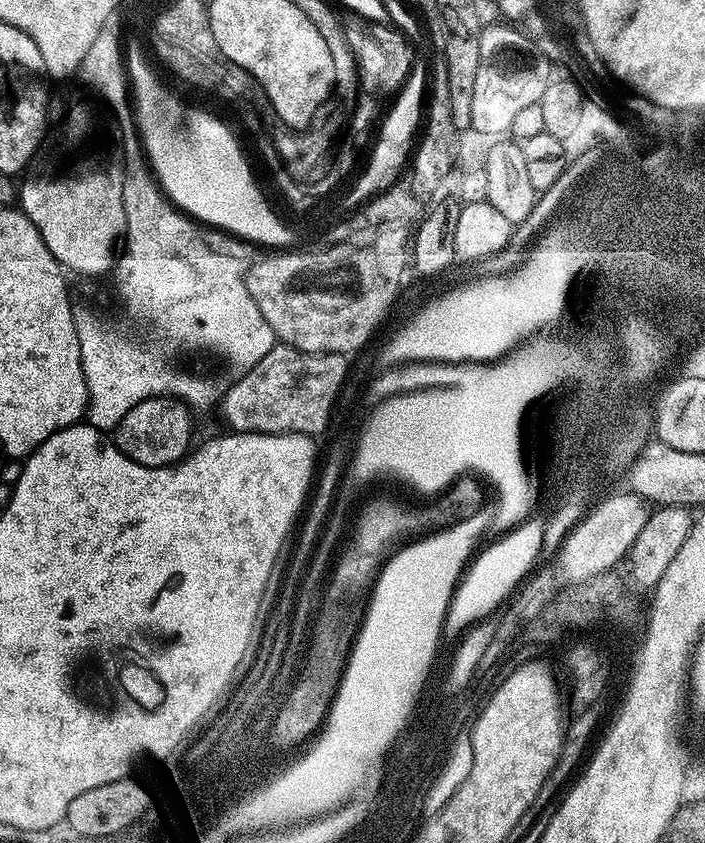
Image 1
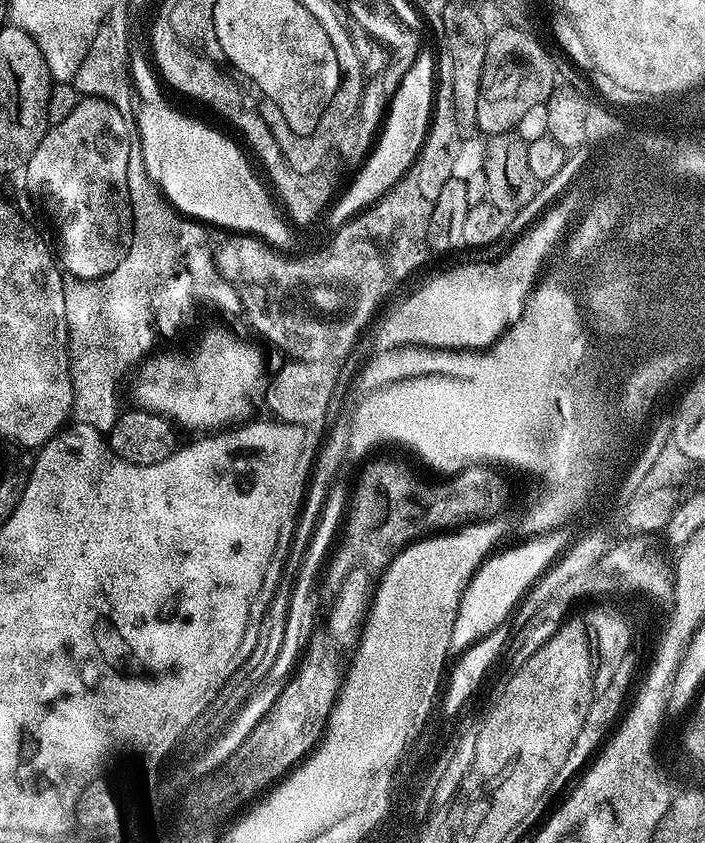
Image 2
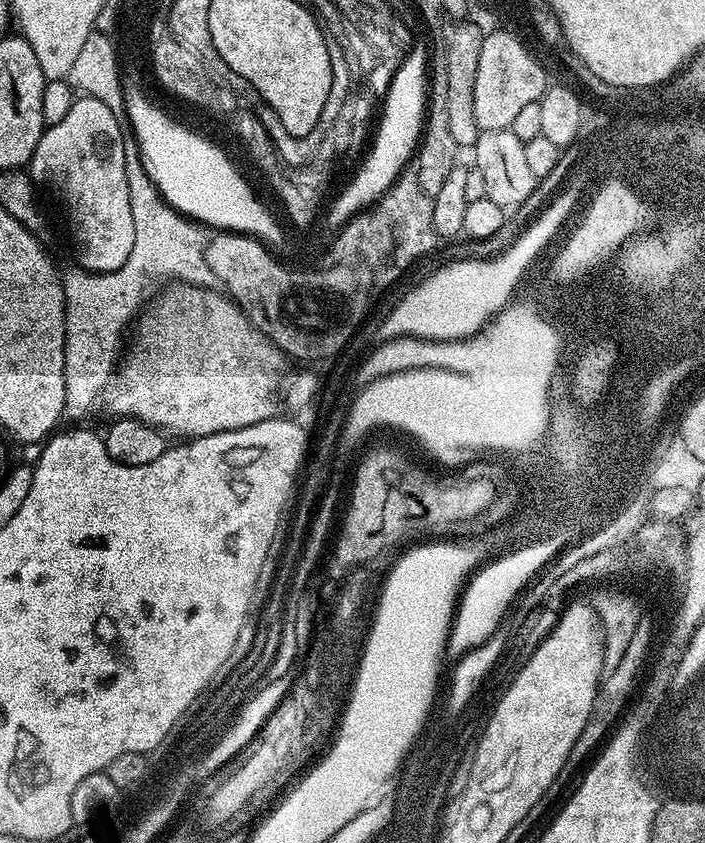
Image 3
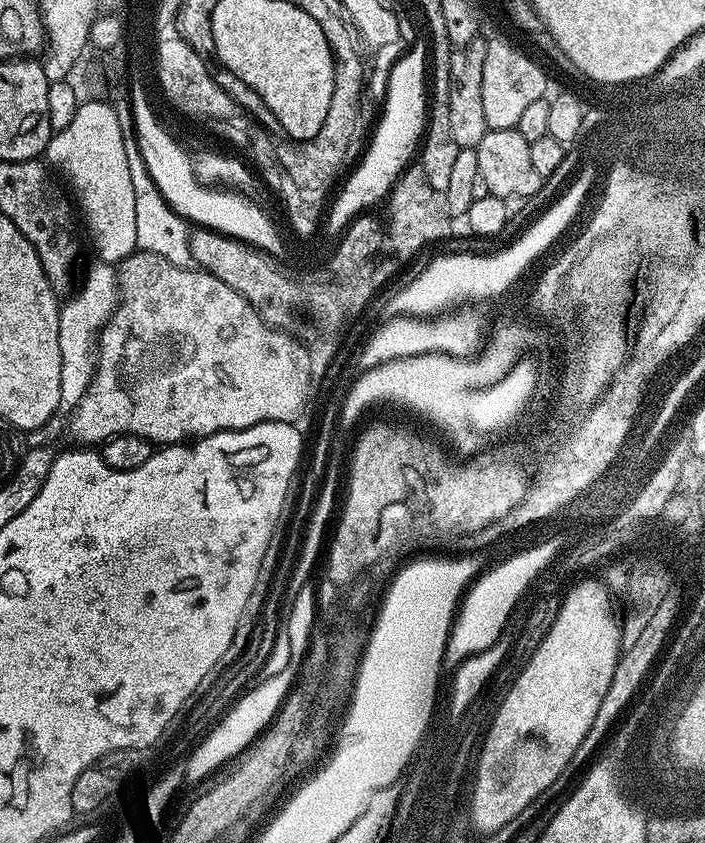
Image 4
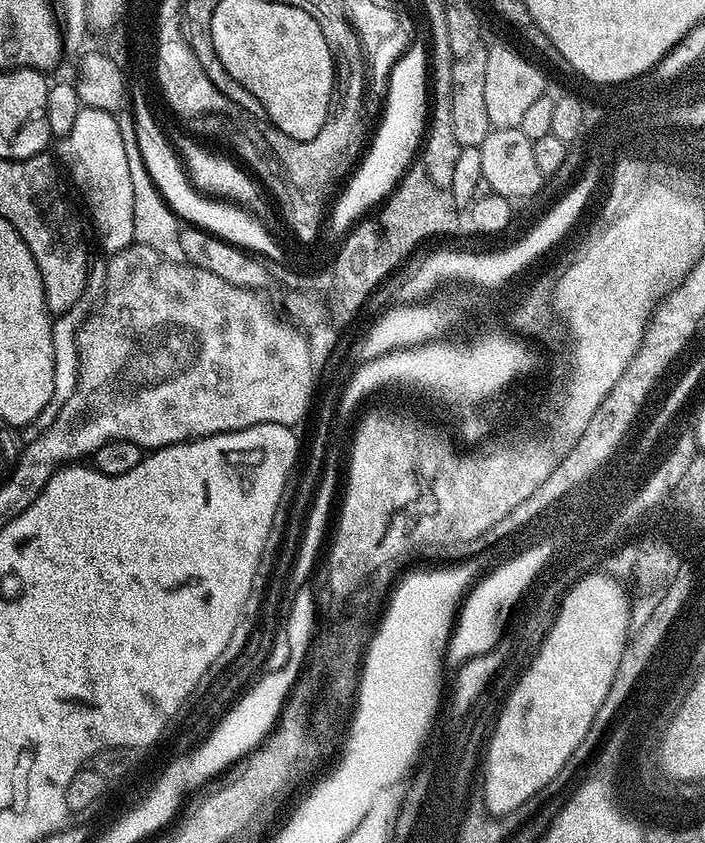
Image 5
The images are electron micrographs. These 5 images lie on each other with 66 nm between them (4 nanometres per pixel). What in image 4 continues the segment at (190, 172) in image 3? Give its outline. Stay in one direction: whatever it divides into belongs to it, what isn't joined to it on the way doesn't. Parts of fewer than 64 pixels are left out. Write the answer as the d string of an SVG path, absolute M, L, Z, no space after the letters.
M133 110L132 116L135 119L139 153L142 154L147 172L176 213L195 225L214 229L261 251L278 250L279 230L272 230L272 226L268 224L271 215L266 218L260 216L262 206L255 199L230 188L218 190L202 184L189 154L179 145L181 143L171 131L164 128L161 121L148 116L146 110Z

